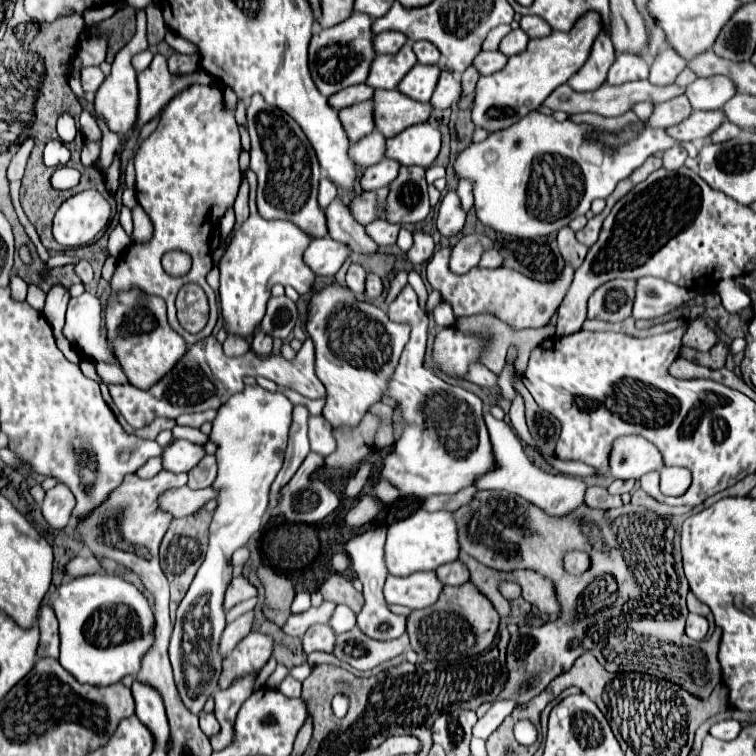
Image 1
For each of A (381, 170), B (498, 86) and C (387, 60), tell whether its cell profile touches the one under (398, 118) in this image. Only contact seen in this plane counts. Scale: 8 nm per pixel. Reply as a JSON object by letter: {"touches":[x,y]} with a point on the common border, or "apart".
{"A":"apart","B":"apart","C":{"touches":[385,90]}}

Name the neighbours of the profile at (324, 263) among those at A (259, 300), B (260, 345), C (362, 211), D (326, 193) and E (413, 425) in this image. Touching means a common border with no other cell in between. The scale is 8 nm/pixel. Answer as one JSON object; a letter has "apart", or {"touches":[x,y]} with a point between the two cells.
{"A":{"touches":[305,261]},"B":"apart","C":"apart","D":"apart","E":"apart"}

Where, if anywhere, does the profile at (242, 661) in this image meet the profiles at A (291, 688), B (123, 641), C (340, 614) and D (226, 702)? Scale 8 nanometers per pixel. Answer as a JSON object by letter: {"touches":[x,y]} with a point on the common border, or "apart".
{"A":"apart","B":"apart","C":"apart","D":{"touches":[237,677]}}

